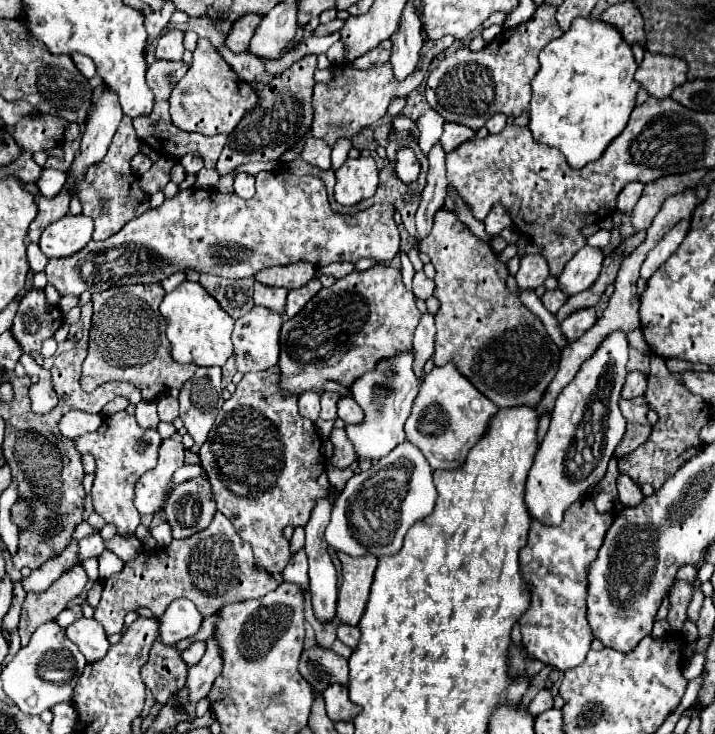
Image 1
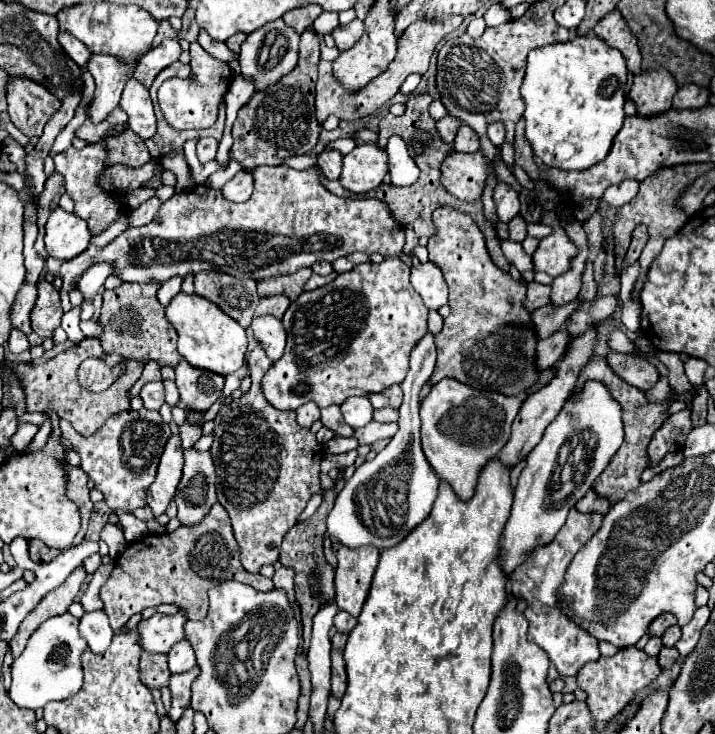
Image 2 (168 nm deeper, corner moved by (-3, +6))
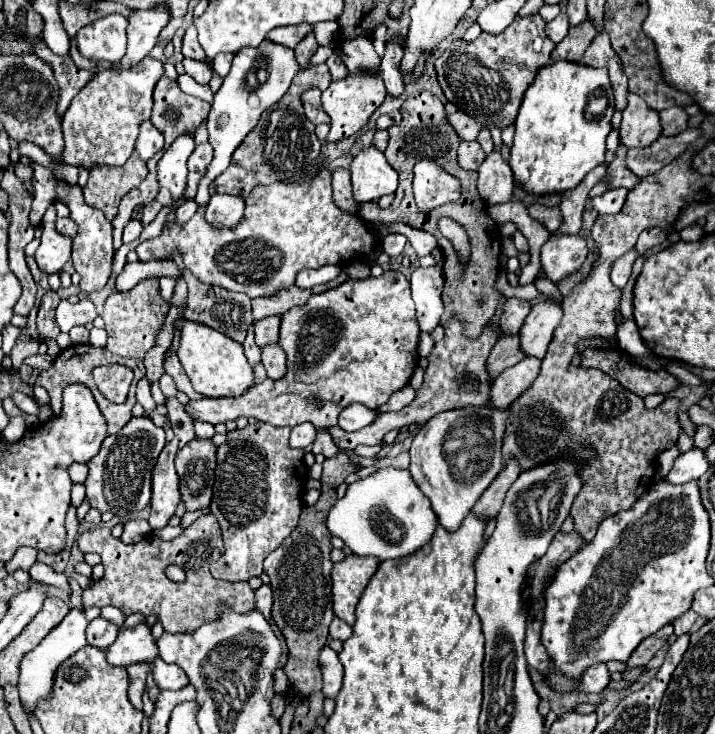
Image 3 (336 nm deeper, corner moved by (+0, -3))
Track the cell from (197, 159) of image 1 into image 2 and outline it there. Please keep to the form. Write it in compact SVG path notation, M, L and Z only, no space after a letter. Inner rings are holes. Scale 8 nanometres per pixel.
M204 137L196 143L196 153L198 153L198 159L200 163L206 163L206 161L212 161L216 157L216 149L218 149L218 141L214 137Z

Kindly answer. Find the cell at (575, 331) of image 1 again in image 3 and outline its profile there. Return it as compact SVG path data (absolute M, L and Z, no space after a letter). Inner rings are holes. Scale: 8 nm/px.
M525 358L519 364L507 368L503 374L499 374L491 384L487 406L499 410L507 408L525 388L529 388L529 384L533 384L539 374L539 362L541 360L537 358Z

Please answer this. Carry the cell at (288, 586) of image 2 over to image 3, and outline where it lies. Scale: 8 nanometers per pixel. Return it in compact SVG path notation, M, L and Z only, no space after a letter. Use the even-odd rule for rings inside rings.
M263 584L259 590L255 590L255 610L259 610L267 620L271 618L271 606L273 606L273 594L271 586Z

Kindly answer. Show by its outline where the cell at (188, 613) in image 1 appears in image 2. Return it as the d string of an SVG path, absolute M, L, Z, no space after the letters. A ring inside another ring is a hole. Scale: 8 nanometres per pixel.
M180 609L176 615L154 613L150 619L142 619L138 623L140 643L150 653L168 653L172 645L184 639L184 623L188 621L188 613Z

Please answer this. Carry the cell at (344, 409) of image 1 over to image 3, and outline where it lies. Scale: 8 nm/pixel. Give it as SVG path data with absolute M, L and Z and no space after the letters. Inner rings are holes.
M351 404L339 414L339 424L337 426L343 428L345 432L355 432L355 430L361 430L361 428L373 424L377 414L379 414L377 410L371 410L367 406Z

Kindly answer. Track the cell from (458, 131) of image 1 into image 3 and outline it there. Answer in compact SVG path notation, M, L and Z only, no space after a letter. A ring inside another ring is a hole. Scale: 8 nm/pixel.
M461 142L459 146L459 166L465 170L477 170L485 160L485 152L477 142Z

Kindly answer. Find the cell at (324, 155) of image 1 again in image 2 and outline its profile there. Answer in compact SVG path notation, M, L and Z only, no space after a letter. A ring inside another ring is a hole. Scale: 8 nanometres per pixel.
M324 149L316 159L316 165L324 171L328 179L338 179L340 163L342 163L342 153L336 149Z

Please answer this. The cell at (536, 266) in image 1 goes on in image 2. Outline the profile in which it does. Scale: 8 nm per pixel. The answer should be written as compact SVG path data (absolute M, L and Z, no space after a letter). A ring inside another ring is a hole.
M543 210L541 223L551 226L553 233L550 237L540 239L532 255L534 271L546 271L548 275L556 277L570 267L570 259L576 255L576 245L568 239L566 231L560 225L560 216L555 210Z

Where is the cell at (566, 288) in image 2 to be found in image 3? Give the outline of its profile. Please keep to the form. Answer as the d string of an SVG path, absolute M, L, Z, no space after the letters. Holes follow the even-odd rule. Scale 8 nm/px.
M553 300L535 304L519 330L521 350L525 352L525 356L543 358L553 338L553 330L557 328L559 322L561 322L561 304L555 304Z

